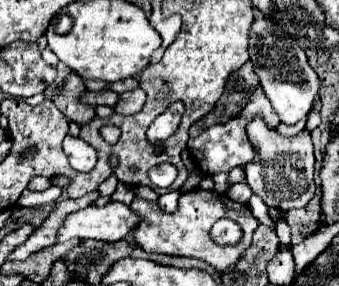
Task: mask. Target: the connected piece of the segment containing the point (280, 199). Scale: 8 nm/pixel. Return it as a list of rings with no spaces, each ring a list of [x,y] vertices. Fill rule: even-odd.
[[[255,116],[247,124],[247,138],[255,148],[255,160],[251,160],[251,164],[245,164],[243,170],[245,170],[245,180],[251,186],[253,194],[261,196],[261,200],[267,206],[273,206],[281,212],[287,212],[291,208],[303,208],[315,194],[315,182],[313,182],[315,156],[307,128],[303,128],[293,138],[285,138],[277,130],[269,128],[261,116]]]

